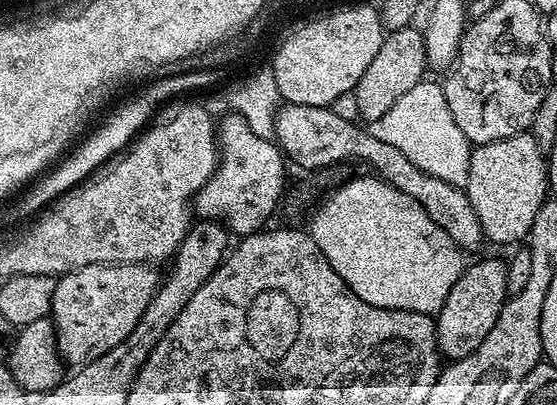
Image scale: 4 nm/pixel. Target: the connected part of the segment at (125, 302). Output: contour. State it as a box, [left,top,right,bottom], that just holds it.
[50,264,158,367]

